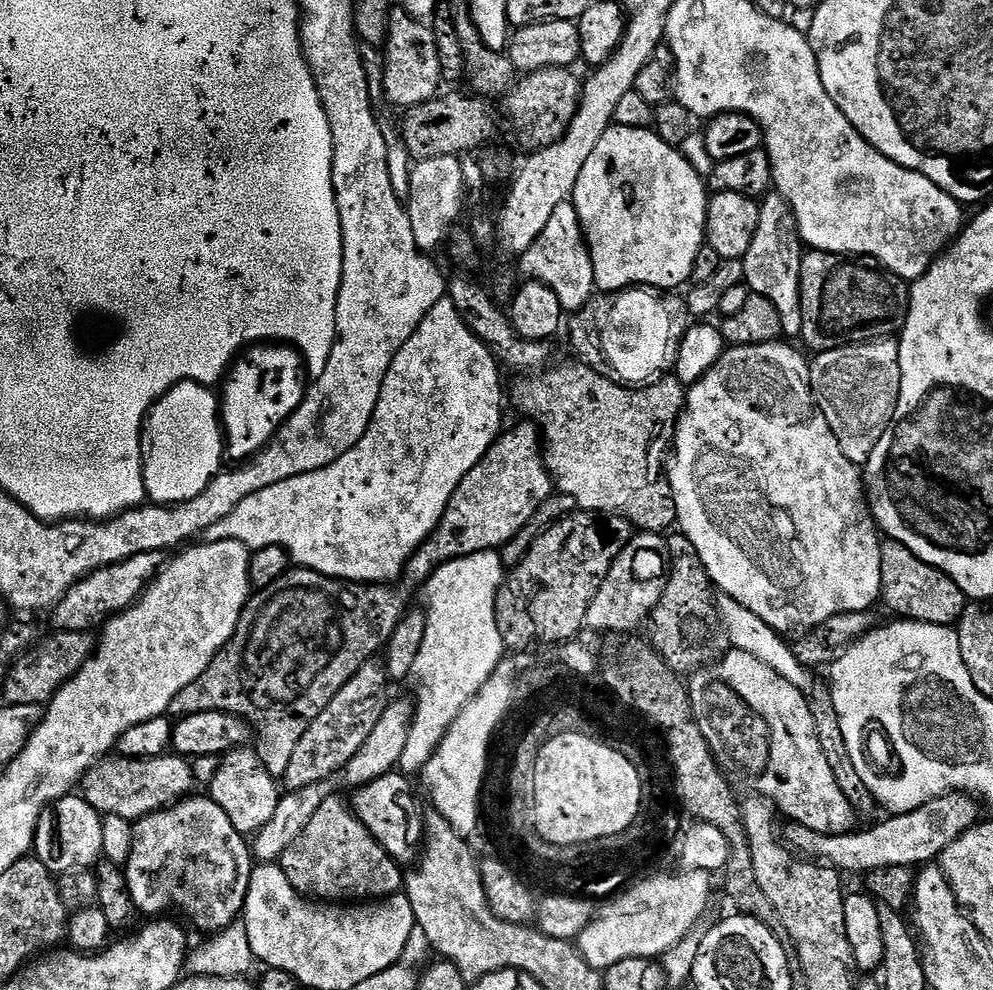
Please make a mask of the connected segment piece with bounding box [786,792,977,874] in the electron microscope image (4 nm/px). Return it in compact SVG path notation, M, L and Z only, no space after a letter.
M948 792L913 812L889 815L889 820L873 826L869 832L853 830L847 836L827 836L799 826L789 827L786 840L797 853L823 862L841 873L865 874L879 868L924 866L935 861L941 852L977 823L977 801L971 795Z

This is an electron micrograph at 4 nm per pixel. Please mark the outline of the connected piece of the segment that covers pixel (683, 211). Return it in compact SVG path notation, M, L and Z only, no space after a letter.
M613 123L612 127L606 130L606 134L602 134L602 138L598 138L598 146L594 146L590 158L586 158L586 166L582 166L582 174L578 174L578 182L574 186L570 199L572 205L578 210L578 218L584 231L584 240L588 244L590 258L594 262L596 287L601 293L604 291L619 294L625 288L637 286L663 288L665 290L679 289L679 284L684 284L691 278L700 251L705 251L705 232L707 230L707 212L710 199L709 185L706 183L705 177L700 176L694 166L687 161L681 149L665 142L652 128L631 128Z

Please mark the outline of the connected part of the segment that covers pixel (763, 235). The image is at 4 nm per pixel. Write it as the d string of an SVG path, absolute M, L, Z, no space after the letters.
M770 192L760 204L760 216L752 244L743 259L744 282L753 295L774 302L782 322L782 334L790 340L801 337L804 331L802 322L800 280L804 244L800 239L797 220L792 207L777 192Z

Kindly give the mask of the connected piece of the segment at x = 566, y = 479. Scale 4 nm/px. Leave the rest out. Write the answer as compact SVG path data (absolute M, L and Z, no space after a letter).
M583 362L576 364L564 364L561 368L548 370L535 378L520 378L516 384L516 389L511 389L510 400L516 403L516 408L521 412L521 417L527 418L540 430L543 440L542 451L544 453L544 465L552 473L552 483L562 495L569 495L577 502L578 509L589 514L599 514L601 517L621 516L624 520L631 522L633 529L644 534L664 534L676 524L676 507L674 506L674 494L666 475L666 460L660 455L664 452L664 447L669 447L670 437L675 433L676 422L680 419L680 413L684 410L684 398L686 395L686 385L677 378L675 374L664 376L657 384L647 386L625 386L615 379L603 376Z

